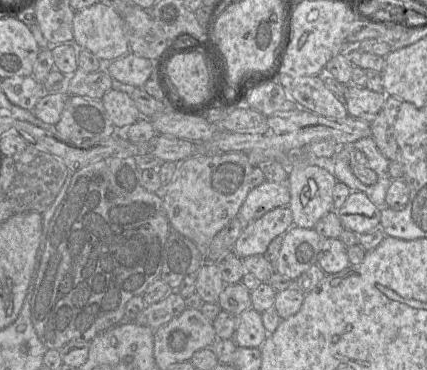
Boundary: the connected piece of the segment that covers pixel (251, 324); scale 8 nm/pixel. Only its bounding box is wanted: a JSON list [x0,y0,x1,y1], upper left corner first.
[233,308,268,348]

